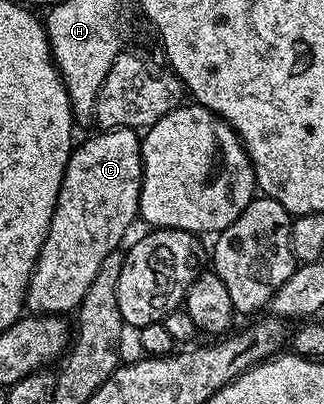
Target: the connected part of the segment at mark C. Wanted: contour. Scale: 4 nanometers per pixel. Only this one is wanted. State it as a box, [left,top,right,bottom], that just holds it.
[26,129,142,315]

